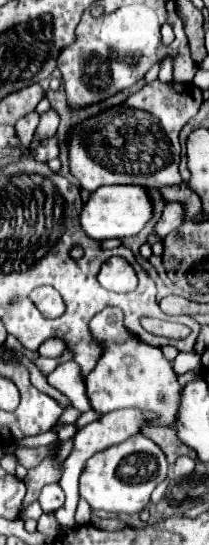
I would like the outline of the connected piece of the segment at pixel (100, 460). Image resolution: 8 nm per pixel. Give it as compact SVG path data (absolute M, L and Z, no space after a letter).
M133 435L119 445L93 455L79 477L79 493L95 511L139 513L147 507L153 489L167 477L169 463L165 453L145 435Z

